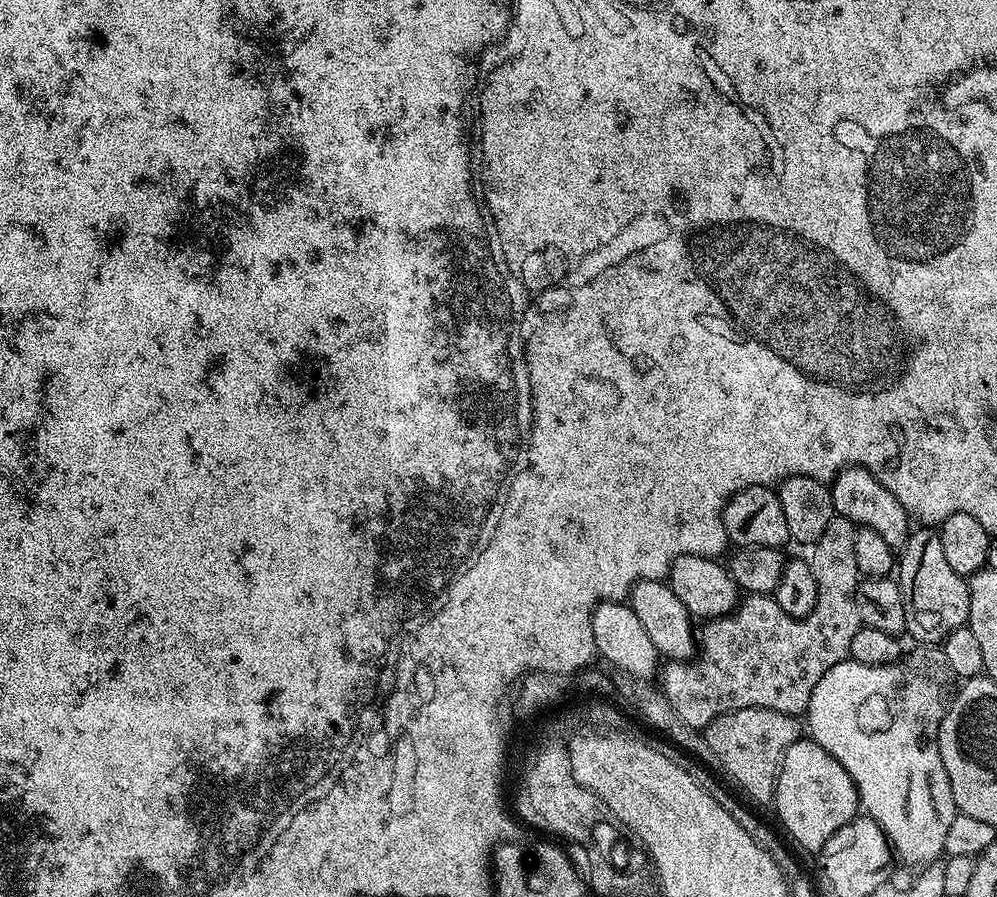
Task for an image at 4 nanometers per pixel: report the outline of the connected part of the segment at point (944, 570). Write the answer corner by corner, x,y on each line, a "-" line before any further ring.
928,526
909,531
907,542
898,552
898,583
906,606
907,635
921,640
921,645
939,645
954,630
967,625
970,614
968,581
954,574
946,562
939,531

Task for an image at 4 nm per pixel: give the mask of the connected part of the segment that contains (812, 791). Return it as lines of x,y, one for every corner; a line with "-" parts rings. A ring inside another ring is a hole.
801,738
786,750
776,779
774,809
780,824
800,848
819,853
835,832
852,823
860,808
860,795
846,770
811,738

